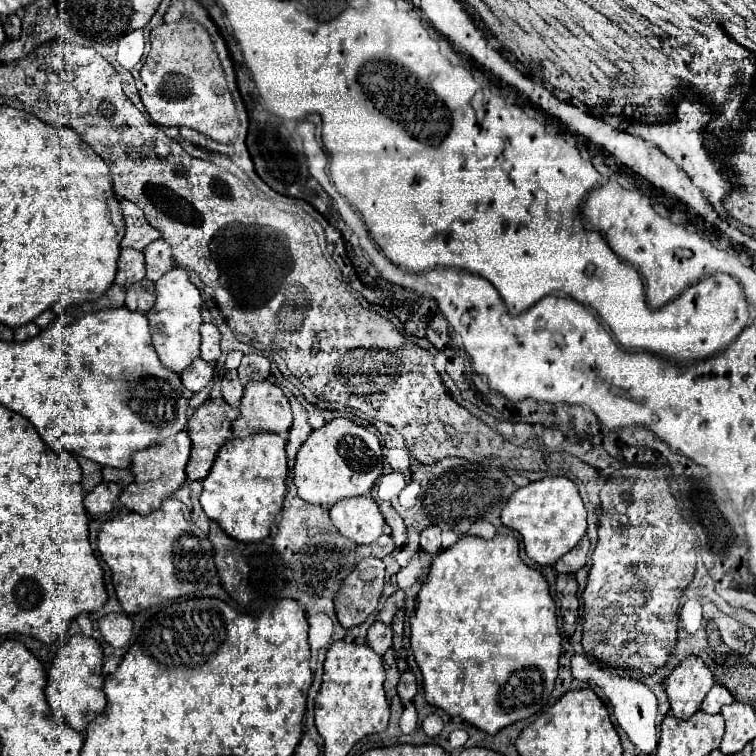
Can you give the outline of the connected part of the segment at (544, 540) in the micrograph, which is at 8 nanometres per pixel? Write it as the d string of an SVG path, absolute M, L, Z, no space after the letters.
M543 477L517 489L501 511L505 527L519 531L525 543L525 553L539 565L553 565L557 557L569 553L587 531L587 511L577 491L577 485L567 477Z

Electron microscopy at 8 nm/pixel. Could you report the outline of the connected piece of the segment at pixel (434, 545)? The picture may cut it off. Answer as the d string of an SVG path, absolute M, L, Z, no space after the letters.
M437 525L421 531L421 549L433 555L441 549L441 529Z

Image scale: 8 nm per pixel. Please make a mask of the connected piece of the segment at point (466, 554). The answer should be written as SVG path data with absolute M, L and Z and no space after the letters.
M463 535L453 547L437 553L433 557L431 571L417 595L417 609L411 615L411 649L415 653L415 661L417 661L419 669L423 673L423 691L425 691L427 703L443 709L449 715L459 715L461 719L473 723L475 727L479 727L481 731L485 731L489 735L495 735L503 727L535 715L537 711L541 711L547 705L551 691L553 691L553 681L557 677L559 655L561 655L561 637L559 637L559 629L557 629L557 607L555 607L553 597L549 595L549 585L547 585L545 577L537 569L529 567L519 557L519 543L515 537L495 535L493 539L481 539L481 537Z

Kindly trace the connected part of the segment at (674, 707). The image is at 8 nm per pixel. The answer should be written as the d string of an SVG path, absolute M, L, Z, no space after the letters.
M691 655L683 659L665 681L665 691L673 715L679 719L689 719L693 713L699 711L705 695L713 685L713 673L699 657Z

